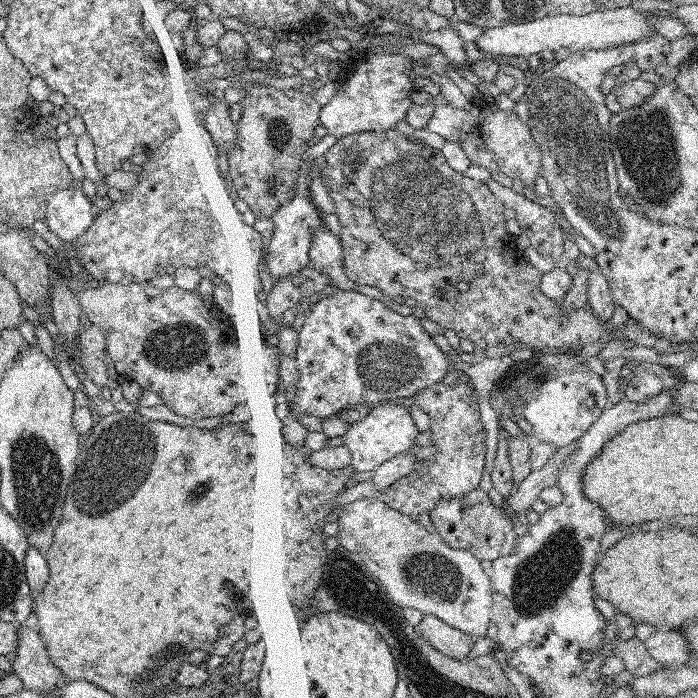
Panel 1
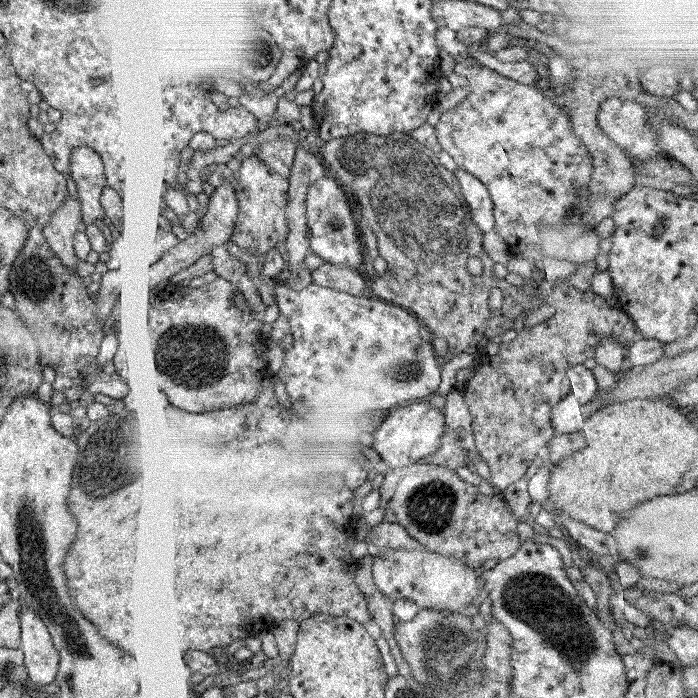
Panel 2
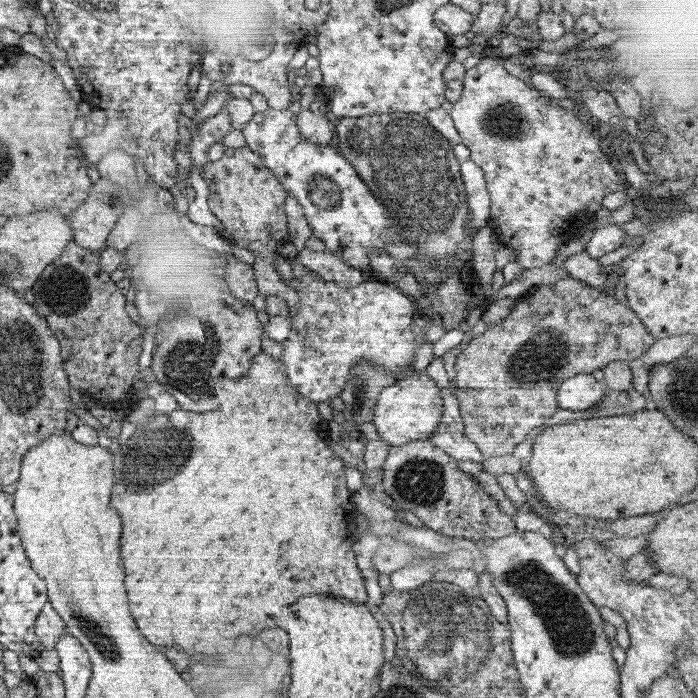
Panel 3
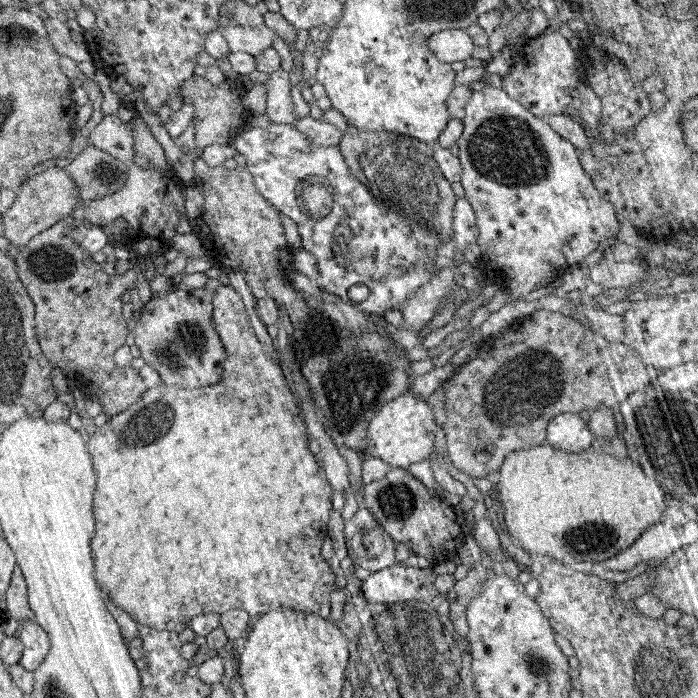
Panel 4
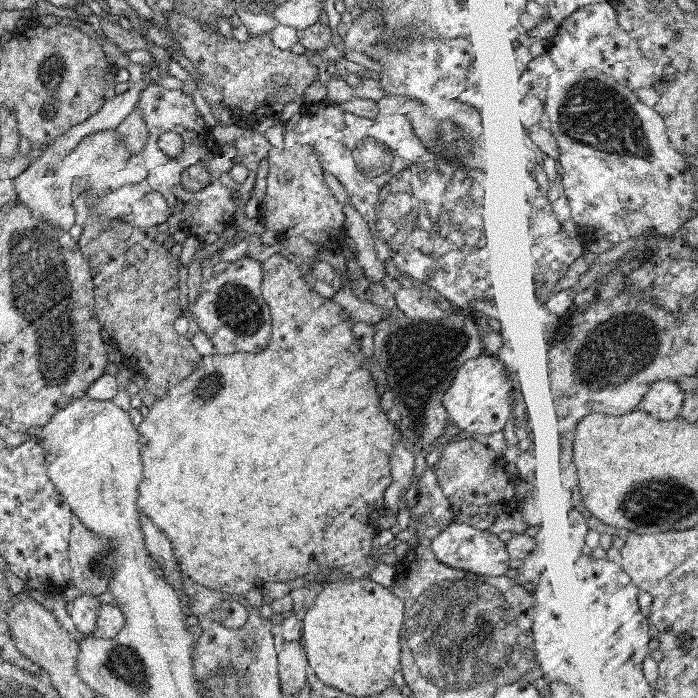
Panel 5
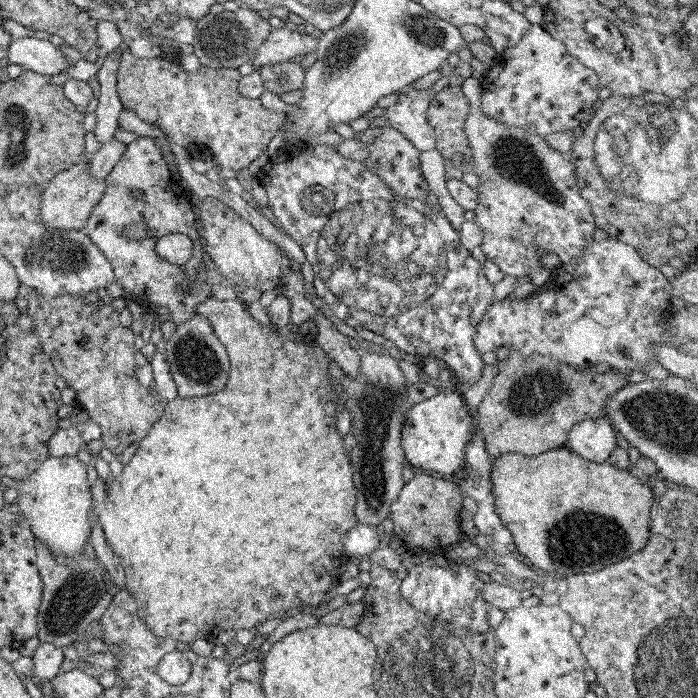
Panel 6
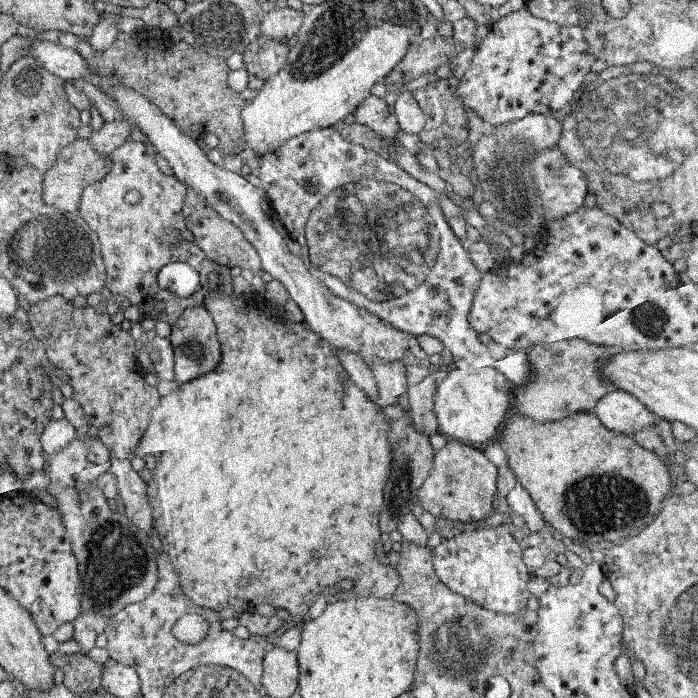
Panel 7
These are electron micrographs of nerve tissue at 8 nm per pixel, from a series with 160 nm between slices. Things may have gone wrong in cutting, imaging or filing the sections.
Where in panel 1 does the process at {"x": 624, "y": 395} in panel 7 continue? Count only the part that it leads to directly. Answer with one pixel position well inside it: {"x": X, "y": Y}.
{"x": 561, "y": 411}

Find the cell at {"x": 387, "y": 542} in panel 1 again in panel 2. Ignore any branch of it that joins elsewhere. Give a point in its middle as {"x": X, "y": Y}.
{"x": 434, "y": 582}

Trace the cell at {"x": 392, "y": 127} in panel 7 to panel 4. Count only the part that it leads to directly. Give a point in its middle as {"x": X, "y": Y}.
{"x": 402, "y": 171}

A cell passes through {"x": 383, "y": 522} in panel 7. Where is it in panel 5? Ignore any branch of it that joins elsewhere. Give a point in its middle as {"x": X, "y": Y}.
{"x": 421, "y": 358}

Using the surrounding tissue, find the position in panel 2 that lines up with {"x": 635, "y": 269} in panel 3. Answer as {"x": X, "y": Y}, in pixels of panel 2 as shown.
{"x": 631, "y": 263}

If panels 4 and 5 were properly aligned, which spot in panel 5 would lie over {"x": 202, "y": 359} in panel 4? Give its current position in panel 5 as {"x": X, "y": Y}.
{"x": 253, "y": 330}

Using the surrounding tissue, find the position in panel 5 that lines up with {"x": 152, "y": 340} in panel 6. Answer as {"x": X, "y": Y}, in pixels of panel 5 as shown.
{"x": 198, "y": 288}

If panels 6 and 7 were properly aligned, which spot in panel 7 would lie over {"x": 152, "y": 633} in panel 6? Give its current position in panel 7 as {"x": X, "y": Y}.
{"x": 184, "y": 614}

